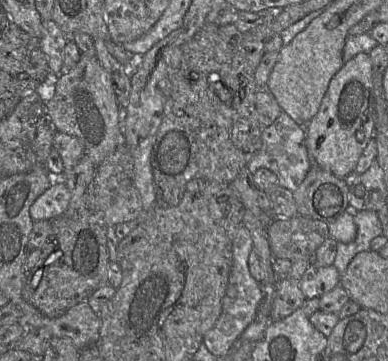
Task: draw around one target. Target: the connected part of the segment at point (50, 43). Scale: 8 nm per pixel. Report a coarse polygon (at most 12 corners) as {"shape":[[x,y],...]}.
{"shape":[[42,20],[39,48],[56,77],[64,71],[68,38],[52,20]]}

